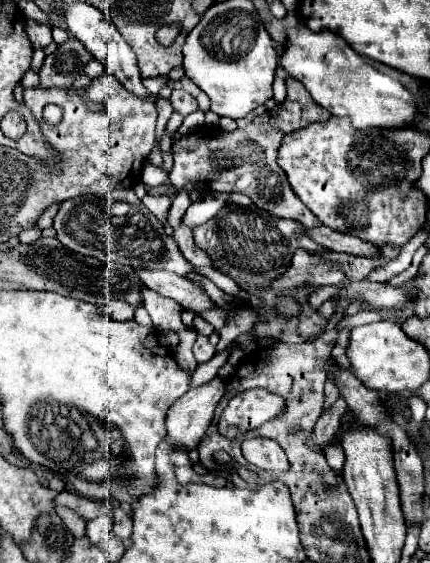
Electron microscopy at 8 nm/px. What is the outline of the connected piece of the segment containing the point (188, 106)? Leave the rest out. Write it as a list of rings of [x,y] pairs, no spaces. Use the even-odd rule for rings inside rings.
[[[173,89],[171,103],[173,103],[175,111],[179,111],[183,117],[187,117],[187,115],[191,115],[191,113],[195,113],[199,109],[197,101],[187,91],[181,91],[181,89]]]

